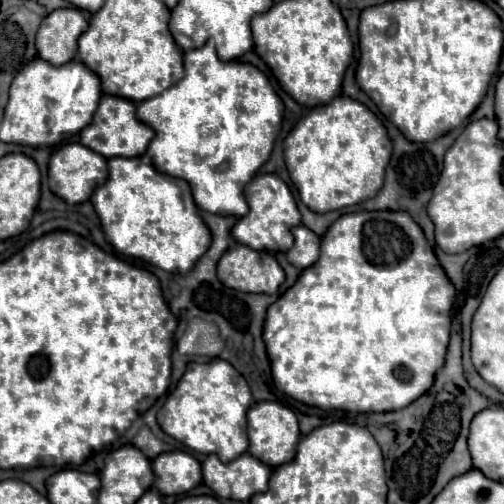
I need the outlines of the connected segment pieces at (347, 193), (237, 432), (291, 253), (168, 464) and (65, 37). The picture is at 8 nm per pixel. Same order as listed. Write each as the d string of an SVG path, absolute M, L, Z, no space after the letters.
M336 96L328 104L314 106L284 140L284 160L290 178L302 202L318 214L372 198L382 188L390 154L392 140L380 118L348 96Z
M212 360L208 364L190 362L176 390L168 396L166 404L158 412L160 428L202 454L218 454L222 462L230 462L238 454L248 450L246 436L246 412L252 404L250 388L244 376L226 360Z
M296 226L294 228L294 246L288 250L288 262L300 270L306 266L312 266L318 260L318 250L320 250L320 236L316 236L310 228L306 226Z
M164 452L152 460L154 470L154 488L164 496L186 494L196 488L202 480L200 462L188 452Z
M70 6L50 12L36 34L38 56L46 58L46 62L54 62L54 66L70 62L70 58L76 58L78 38L86 26L88 18L78 8Z

